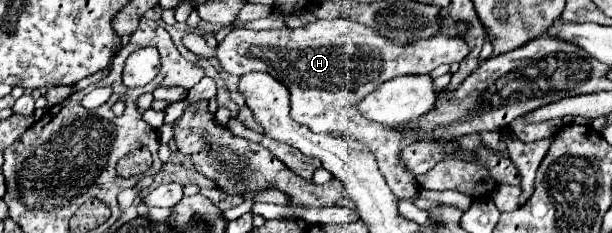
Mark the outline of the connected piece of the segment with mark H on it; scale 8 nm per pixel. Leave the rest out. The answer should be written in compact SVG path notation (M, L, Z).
M333 18L315 20L297 30L231 30L217 44L215 62L227 74L241 76L257 70L283 82L291 92L293 120L307 124L313 132L337 132L361 140L361 144L367 144L367 148L377 156L379 168L393 194L411 198L417 190L417 178L401 162L401 132L393 126L365 120L361 110L357 110L357 102L395 76L429 74L439 64L461 62L467 54L469 48L465 40L459 38L435 34L409 44L397 44L397 40L389 40L357 20Z

